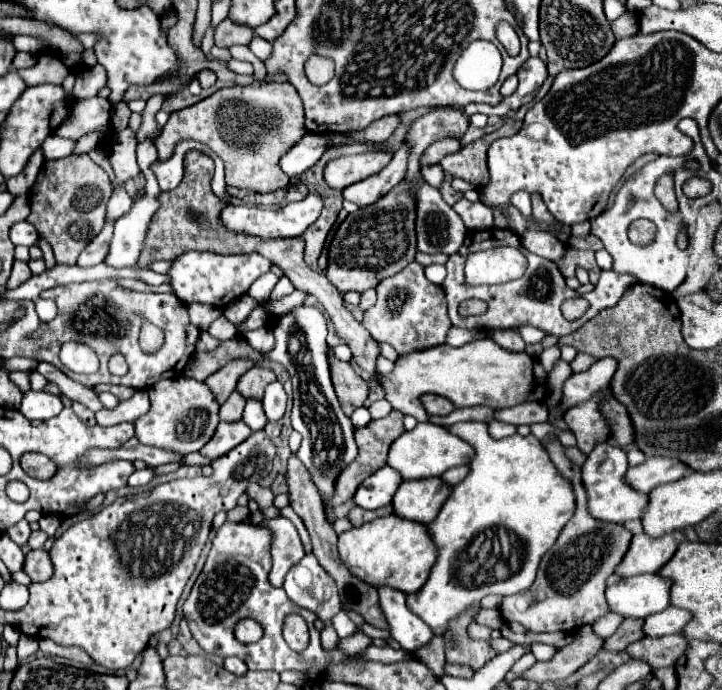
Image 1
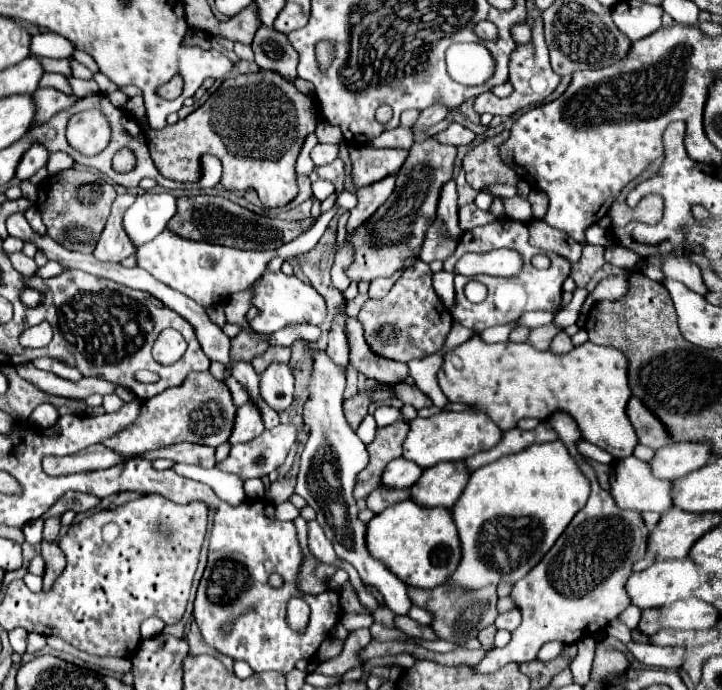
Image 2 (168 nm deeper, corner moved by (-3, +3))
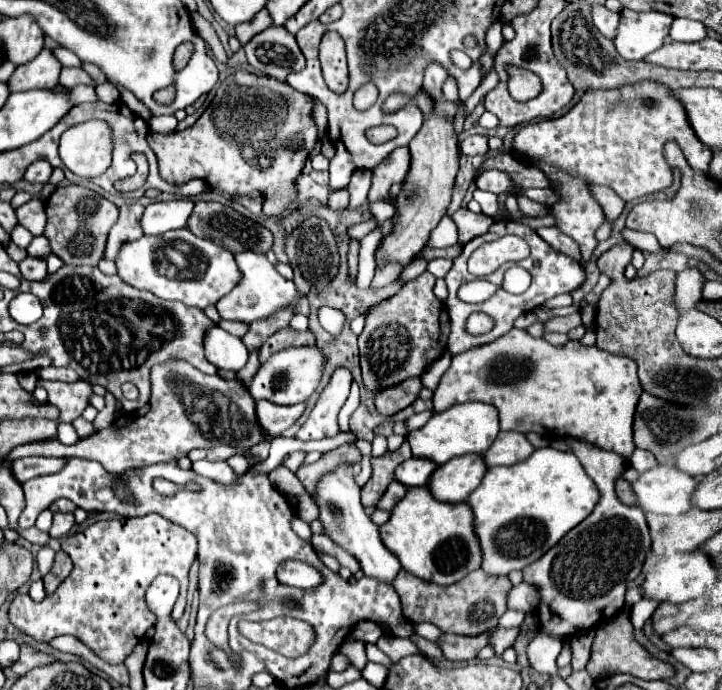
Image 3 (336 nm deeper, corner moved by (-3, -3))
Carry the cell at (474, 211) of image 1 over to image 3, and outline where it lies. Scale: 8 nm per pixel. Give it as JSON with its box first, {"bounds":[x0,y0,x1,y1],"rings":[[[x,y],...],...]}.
{"bounds":[453,207,493,245],"rings":[[[463,207],[459,211],[455,211],[453,221],[459,227],[459,243],[461,245],[471,241],[473,237],[479,237],[479,235],[487,233],[491,223],[493,223],[491,217],[487,217],[483,213],[471,213],[469,209],[463,209]]]}

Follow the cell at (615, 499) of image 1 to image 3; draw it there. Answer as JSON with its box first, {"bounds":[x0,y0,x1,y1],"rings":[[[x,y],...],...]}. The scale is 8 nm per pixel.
{"bounds":[631,465,697,515],"rings":[[[657,465],[631,483],[637,507],[645,513],[681,515],[691,509],[691,493],[697,481],[671,465]]]}

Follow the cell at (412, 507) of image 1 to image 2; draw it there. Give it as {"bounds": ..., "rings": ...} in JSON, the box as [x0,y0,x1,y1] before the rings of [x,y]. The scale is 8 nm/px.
{"bounds":[411,461,469,509],"rings":[[[443,461],[425,469],[421,479],[411,487],[411,499],[423,507],[447,507],[451,509],[469,481],[469,469],[465,461]]]}

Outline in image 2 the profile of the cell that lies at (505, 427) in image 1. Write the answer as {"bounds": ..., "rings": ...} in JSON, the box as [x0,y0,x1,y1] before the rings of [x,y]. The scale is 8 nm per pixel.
{"bounds":[403,407,501,467],"rings":[[[473,407],[467,411],[459,411],[459,413],[451,413],[451,411],[441,411],[429,419],[413,419],[409,421],[409,433],[403,445],[403,455],[409,461],[415,461],[419,467],[433,467],[439,461],[463,461],[467,457],[471,457],[473,453],[491,449],[493,445],[497,445],[497,439],[501,439],[501,429],[489,419],[489,415],[479,409]]]}

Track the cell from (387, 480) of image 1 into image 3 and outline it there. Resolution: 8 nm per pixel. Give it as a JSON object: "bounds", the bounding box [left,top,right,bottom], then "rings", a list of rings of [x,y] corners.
{"bounds":[395,457,435,487],"rings":[[[411,457],[407,461],[403,461],[397,471],[395,471],[395,479],[399,483],[403,483],[405,487],[423,487],[429,483],[429,477],[435,469],[435,463],[429,459],[417,459]]]}

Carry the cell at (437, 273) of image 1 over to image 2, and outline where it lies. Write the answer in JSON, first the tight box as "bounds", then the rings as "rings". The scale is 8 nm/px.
{"bounds":[433,271,455,311],"rings":[[[441,271],[433,275],[433,287],[435,293],[439,295],[441,303],[451,311],[453,309],[453,299],[455,299],[455,289],[453,289],[453,273]]]}

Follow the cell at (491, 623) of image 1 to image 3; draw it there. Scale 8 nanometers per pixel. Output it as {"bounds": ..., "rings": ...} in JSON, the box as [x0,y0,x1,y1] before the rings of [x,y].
{"bounds":[507,585,537,613],"rings":[[[517,585],[509,591],[509,597],[507,597],[507,607],[509,609],[515,609],[515,611],[523,611],[523,613],[531,613],[537,605],[537,591],[535,587],[531,585]]]}

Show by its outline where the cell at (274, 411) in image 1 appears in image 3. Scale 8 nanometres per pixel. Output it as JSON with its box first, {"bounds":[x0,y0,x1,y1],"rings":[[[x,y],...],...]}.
{"bounds":[249,347,323,405],"rings":[[[289,347],[285,351],[273,353],[267,363],[263,363],[249,385],[253,399],[265,399],[275,405],[295,405],[305,401],[319,385],[323,371],[323,353],[317,347]]]}

